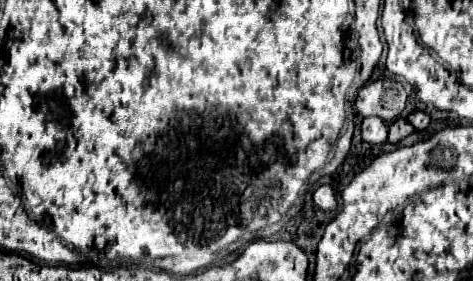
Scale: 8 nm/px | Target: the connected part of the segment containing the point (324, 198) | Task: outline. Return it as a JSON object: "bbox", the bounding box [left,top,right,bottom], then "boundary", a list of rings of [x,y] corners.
{"bbox":[312,184,336,210],"boundary":[[[328,184],[320,186],[320,188],[314,192],[312,200],[314,200],[314,204],[316,204],[320,210],[334,210],[334,208],[336,208],[334,190],[332,190],[332,186],[328,186]]]}

